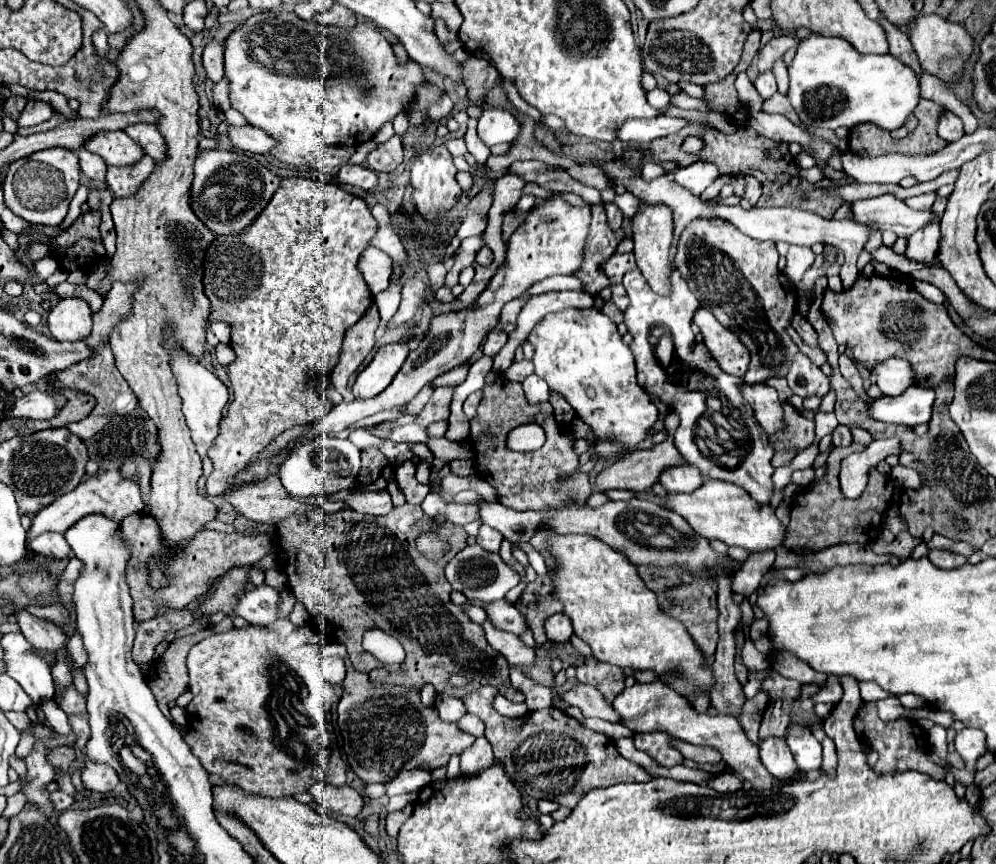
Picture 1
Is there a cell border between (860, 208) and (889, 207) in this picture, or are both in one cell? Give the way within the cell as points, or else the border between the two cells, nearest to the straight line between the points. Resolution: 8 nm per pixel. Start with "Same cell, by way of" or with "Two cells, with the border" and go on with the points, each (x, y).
Same cell, by way of (875, 206)

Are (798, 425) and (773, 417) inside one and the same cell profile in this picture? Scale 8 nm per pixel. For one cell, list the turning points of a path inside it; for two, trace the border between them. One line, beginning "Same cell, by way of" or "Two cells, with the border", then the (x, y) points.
Two cells, with the border (769, 435), (775, 435), (775, 433), (782, 433), (783, 429), (787, 428), (787, 424), (785, 421), (785, 411), (783, 411), (783, 403)

